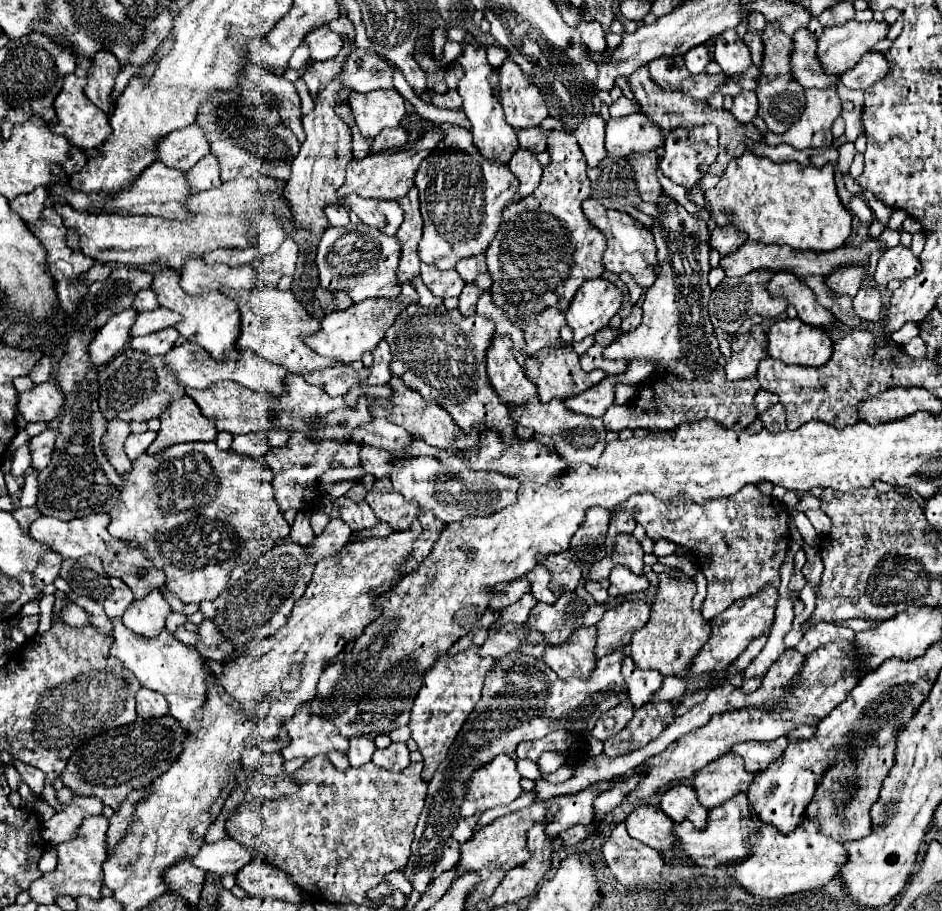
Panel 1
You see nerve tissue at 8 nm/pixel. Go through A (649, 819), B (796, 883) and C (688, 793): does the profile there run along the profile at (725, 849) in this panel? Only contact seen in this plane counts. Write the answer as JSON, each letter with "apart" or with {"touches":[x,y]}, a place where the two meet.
{"A":{"touches":[675,839]},"B":{"touches":[750,844]},"C":{"touches":[693,824]}}

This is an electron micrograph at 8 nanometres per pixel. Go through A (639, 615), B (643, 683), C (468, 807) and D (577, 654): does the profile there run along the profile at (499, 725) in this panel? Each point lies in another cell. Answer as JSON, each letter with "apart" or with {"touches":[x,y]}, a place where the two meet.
{"A":{"touches":[612,651]},"B":{"touches":[623,677]},"C":{"touches":[471,777]},"D":{"touches":[568,677]}}

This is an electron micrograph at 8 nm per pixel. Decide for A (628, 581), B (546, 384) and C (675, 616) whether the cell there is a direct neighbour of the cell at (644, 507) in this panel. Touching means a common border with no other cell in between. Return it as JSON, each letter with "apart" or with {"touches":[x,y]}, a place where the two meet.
{"A":"apart","B":"apart","C":{"touches":[704,616]}}

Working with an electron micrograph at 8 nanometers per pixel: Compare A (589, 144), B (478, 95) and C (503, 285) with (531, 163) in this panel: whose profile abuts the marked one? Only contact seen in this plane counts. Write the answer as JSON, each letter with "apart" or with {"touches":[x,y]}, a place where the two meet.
{"A":"apart","B":{"touches":[512,155]},"C":{"touches":[535,188]}}

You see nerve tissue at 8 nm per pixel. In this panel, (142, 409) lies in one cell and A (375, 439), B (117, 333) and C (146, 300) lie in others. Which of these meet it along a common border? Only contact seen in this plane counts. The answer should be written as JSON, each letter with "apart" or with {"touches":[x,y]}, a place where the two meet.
{"A":"apart","B":{"touches":[114,357]},"C":"apart"}

